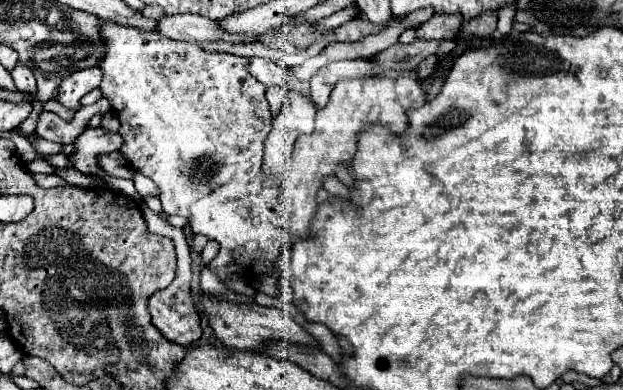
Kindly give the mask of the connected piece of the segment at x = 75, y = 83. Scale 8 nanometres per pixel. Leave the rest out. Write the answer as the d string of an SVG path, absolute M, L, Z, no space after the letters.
M98 67L76 71L60 83L60 87L56 91L56 101L60 105L76 111L80 107L80 99L86 93L90 93L92 89L96 89L100 85L100 79L102 79L102 71Z

